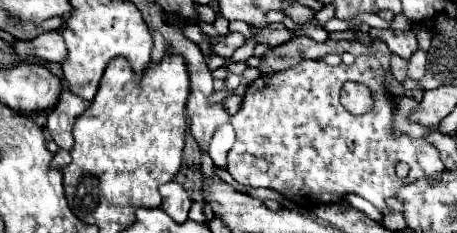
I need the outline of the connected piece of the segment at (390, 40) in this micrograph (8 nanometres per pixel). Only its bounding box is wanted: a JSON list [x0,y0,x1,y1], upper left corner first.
[370,28,418,58]

